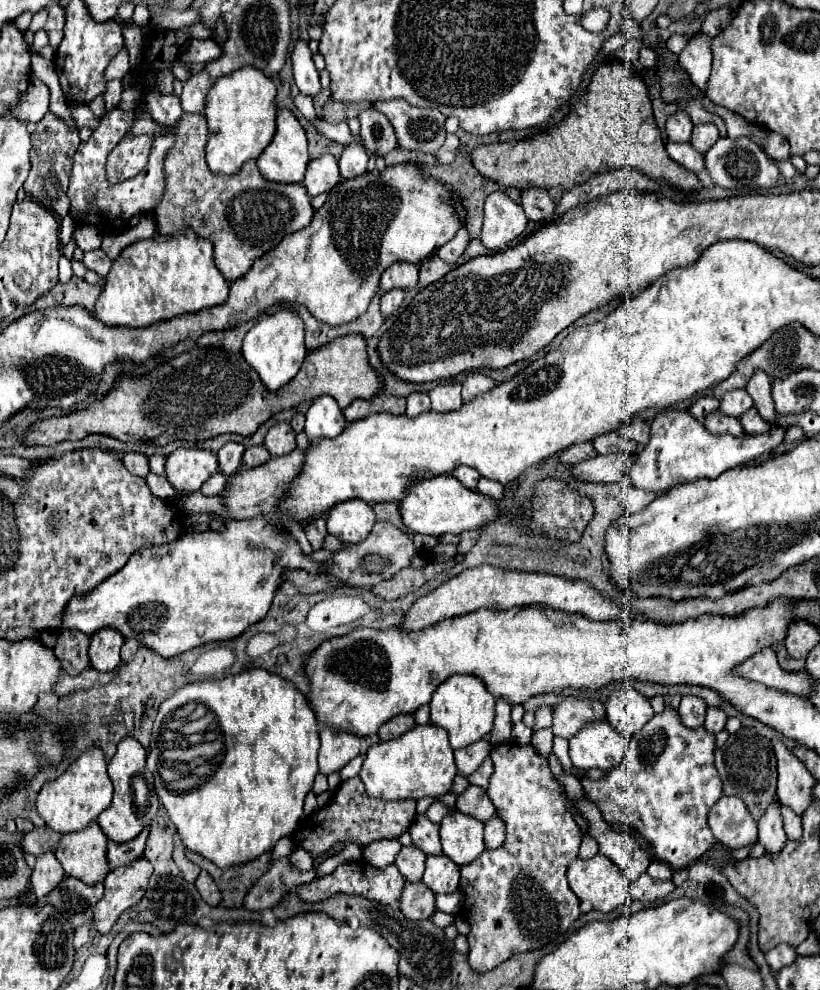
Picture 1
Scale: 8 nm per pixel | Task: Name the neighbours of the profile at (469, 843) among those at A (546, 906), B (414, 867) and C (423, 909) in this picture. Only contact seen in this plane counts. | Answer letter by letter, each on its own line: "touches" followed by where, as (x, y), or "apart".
A: touches (474, 859)
B: apart
C: apart

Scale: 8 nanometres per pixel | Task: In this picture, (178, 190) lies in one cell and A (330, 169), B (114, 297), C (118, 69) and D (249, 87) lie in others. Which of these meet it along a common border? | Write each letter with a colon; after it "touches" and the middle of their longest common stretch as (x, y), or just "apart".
A: touches (306, 189)
B: touches (204, 238)
C: apart
D: touches (205, 158)

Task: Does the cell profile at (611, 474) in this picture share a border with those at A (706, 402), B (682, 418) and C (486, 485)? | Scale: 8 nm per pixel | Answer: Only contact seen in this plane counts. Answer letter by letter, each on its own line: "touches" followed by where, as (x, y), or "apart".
A: apart
B: touches (630, 465)
C: apart

